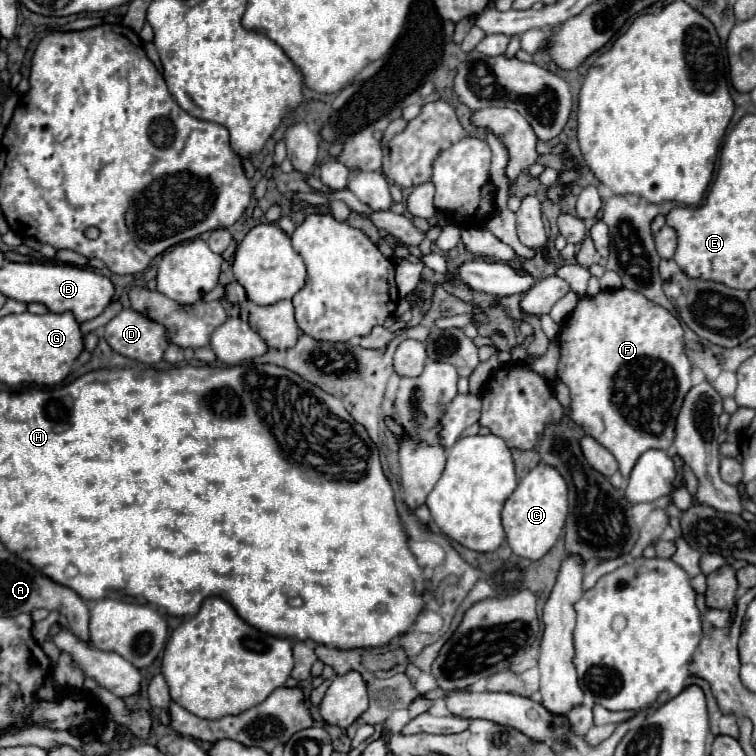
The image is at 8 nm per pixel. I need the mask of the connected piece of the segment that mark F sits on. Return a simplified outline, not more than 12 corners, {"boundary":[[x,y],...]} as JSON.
{"boundary":[[582,297],[562,327],[572,421],[628,479],[670,449],[690,381],[676,315]]}

